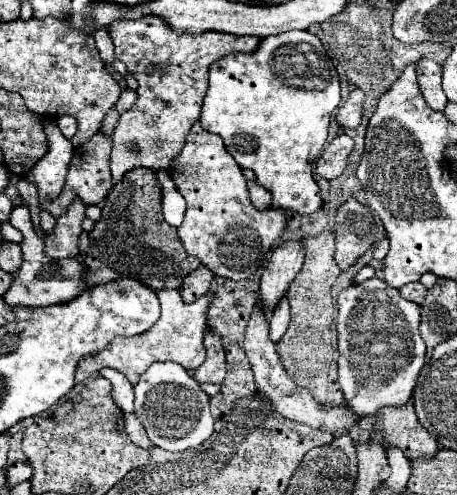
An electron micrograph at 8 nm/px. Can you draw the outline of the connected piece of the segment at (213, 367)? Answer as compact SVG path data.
M215 332L205 334L205 348L207 348L207 360L195 370L195 380L199 384L221 384L227 372L227 360L225 360L225 350L221 346L221 340Z

